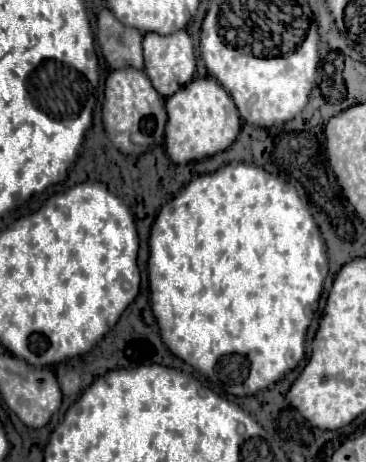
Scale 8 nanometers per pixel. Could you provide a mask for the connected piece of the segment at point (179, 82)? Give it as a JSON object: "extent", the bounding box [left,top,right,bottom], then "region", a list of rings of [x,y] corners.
{"extent":[142,31,196,97],"region":[[[176,31],[174,35],[158,35],[158,33],[148,33],[142,41],[144,45],[144,71],[150,77],[154,89],[162,97],[174,95],[178,89],[182,89],[186,83],[194,79],[196,73],[196,55],[194,55],[194,45],[188,35],[188,31]]]}

